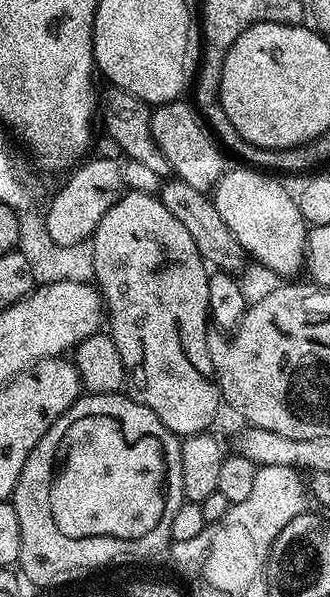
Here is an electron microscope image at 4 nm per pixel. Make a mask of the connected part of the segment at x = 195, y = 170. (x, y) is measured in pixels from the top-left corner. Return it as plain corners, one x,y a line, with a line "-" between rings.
184,98
171,100
168,104
151,109
154,142
161,148
171,171
179,180
190,182
190,186
194,186
194,190
211,193
220,179
224,177
226,171
225,153
215,135
205,124
204,117
189,101
187,104
186,100

